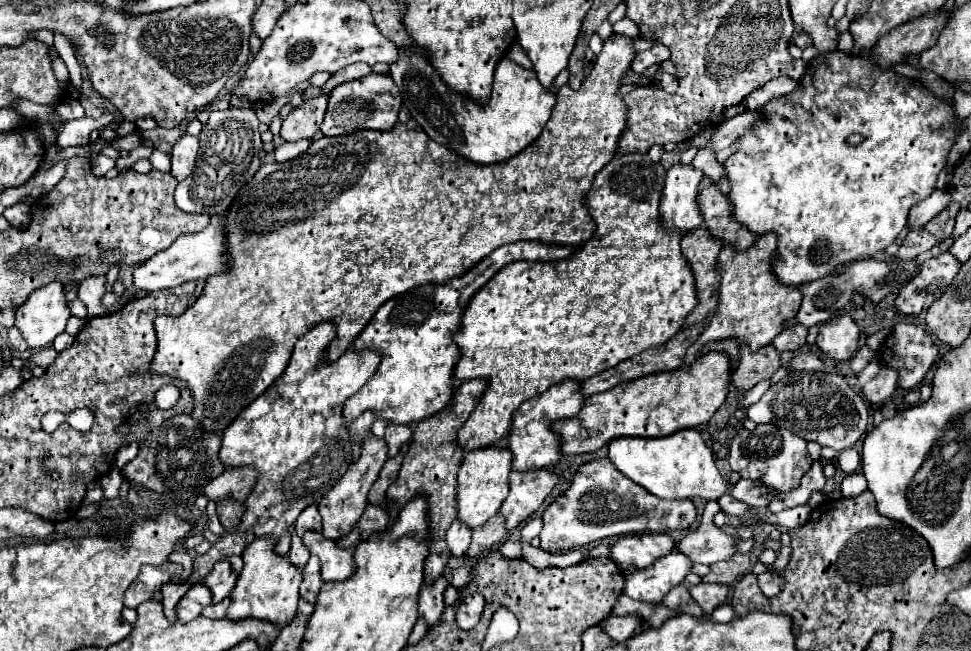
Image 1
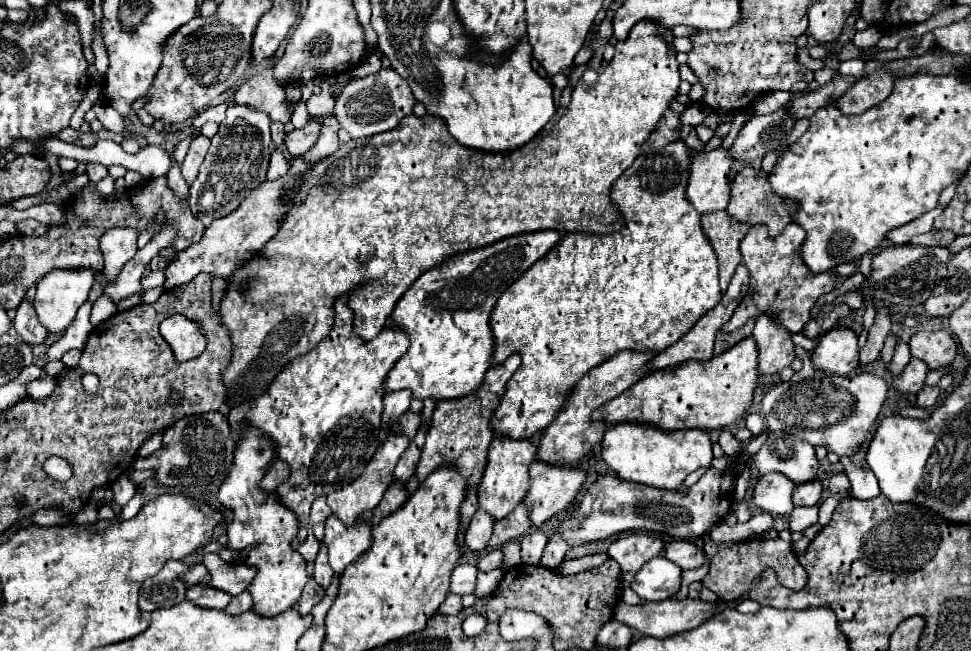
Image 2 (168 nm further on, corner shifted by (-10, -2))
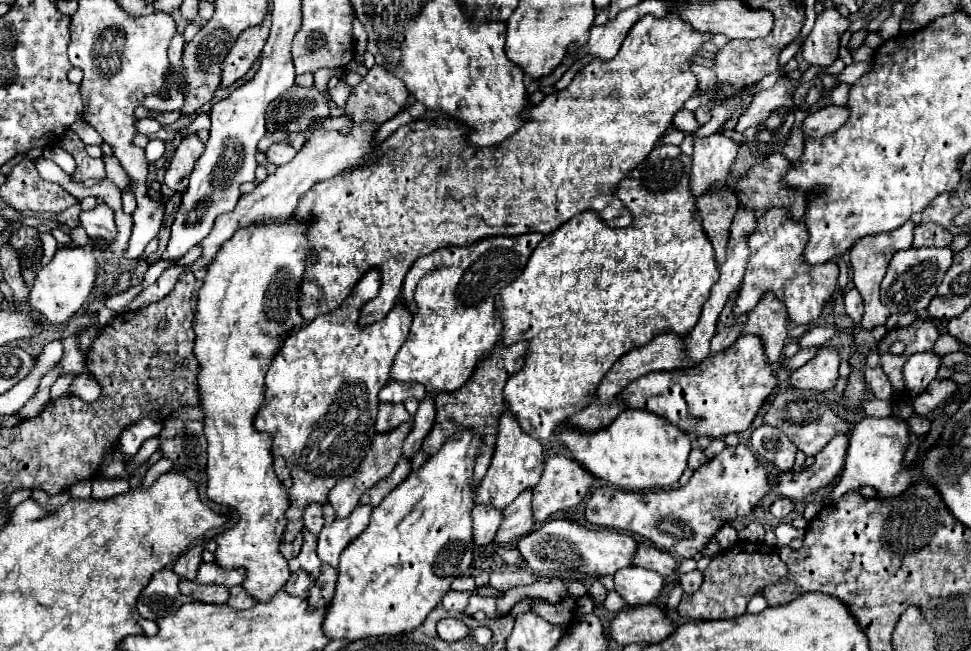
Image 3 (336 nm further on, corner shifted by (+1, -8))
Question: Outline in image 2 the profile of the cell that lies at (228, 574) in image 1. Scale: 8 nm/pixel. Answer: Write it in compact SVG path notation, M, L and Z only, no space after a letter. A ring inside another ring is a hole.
M219 560L219 564L215 564L215 566L211 568L211 582L209 582L209 586L211 586L211 588L217 588L217 590L223 590L223 592L227 592L227 594L231 594L231 596L241 594L241 592L247 588L245 582L237 582L237 580L235 580L235 570L233 570L233 566L225 564L223 560Z

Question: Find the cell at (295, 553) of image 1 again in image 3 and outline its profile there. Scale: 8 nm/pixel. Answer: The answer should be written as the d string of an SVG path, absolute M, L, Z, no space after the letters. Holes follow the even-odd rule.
M296 536L292 542L282 542L282 544L280 544L280 554L282 554L286 560L290 560L290 558L296 558L296 556L298 556L300 548L302 548L302 536Z

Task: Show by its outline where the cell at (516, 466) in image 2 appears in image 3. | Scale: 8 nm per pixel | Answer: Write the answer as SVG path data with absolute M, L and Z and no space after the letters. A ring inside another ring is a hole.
M508 410L500 418L500 432L498 444L492 456L492 464L476 490L476 504L494 504L496 508L504 510L520 492L534 488L540 480L540 472L544 470L544 448L532 436L524 436L520 432L520 424L516 424L516 416Z

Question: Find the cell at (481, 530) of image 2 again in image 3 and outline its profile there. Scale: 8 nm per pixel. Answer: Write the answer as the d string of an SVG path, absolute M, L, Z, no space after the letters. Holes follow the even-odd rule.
M478 504L472 510L474 518L474 544L490 544L502 524L502 510L498 510L492 504Z

